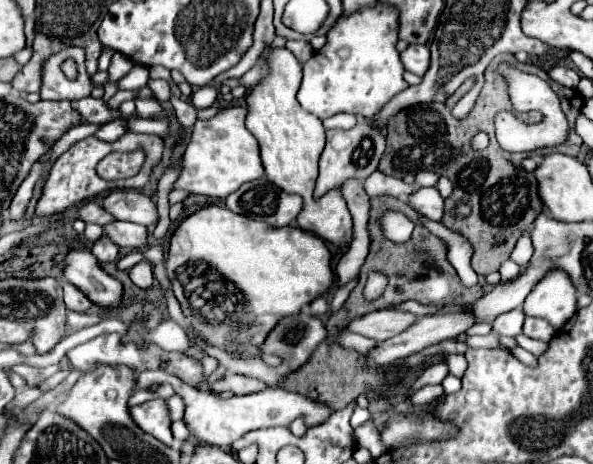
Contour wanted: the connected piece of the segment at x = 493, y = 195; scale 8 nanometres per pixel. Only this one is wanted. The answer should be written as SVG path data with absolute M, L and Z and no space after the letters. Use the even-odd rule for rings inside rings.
M512 54L496 56L496 58L490 62L490 66L486 68L486 72L484 72L484 86L482 86L482 90L480 90L480 96L478 96L478 100L476 100L472 112L470 112L466 118L454 118L454 116L452 116L452 109L458 100L469 90L469 85L472 83L470 80L464 82L458 90L444 102L430 102L430 104L410 106L410 108L406 108L406 110L400 110L398 114L390 116L388 122L386 122L388 146L386 146L386 152L384 152L384 156L382 156L380 164L378 164L378 170L380 170L380 172L384 172L384 174L388 174L388 176L394 176L394 178L404 178L406 174L414 174L414 172L420 172L420 170L434 170L434 172L438 172L438 174L442 174L442 176L448 176L452 182L456 182L456 184L454 184L454 192L444 200L446 214L444 214L444 218L442 218L442 224L444 224L446 228L458 232L460 236L464 236L464 238L472 244L472 248L474 248L472 268L474 268L474 272L480 274L480 276L488 276L490 272L496 272L498 266L500 266L504 260L508 260L508 258L504 258L504 250L514 248L516 242L518 242L518 238L524 234L524 230L528 230L528 228L532 226L532 222L536 220L536 216L542 212L542 200L540 200L540 196L538 196L538 192L536 192L536 180L534 180L532 174L526 174L526 172L522 170L522 166L520 166L520 162L522 162L526 156L530 156L530 154L528 154L528 152L522 152L522 154L506 152L506 150L500 148L500 144L496 142L496 136L494 136L494 118L496 118L496 114L502 112L502 110L512 112L508 88L504 86L506 80L502 80L502 78L496 74L496 68L498 68L502 62L508 62L510 66L520 68L522 72L534 72L534 74L540 76L542 80L548 80L548 74L546 74L542 68L538 68L536 64L518 64ZM478 130L486 130L486 132L488 132L488 136L490 136L490 146L488 146L486 150L482 150L482 152L472 152L472 150L470 150L470 138L472 138ZM500 182L504 184L504 190L494 190ZM458 200L476 202L476 208L482 208L482 210L472 208L472 214L476 212L478 218L470 218L470 216L466 216L466 218L456 218L456 216L452 216L452 206L454 206ZM484 230L486 230L486 234L506 234L504 250L502 250L502 246L494 248L494 236L484 236Z

